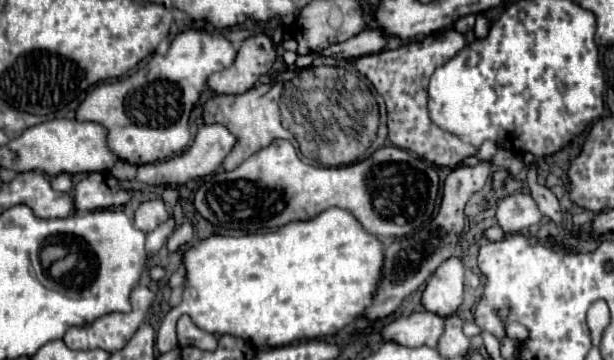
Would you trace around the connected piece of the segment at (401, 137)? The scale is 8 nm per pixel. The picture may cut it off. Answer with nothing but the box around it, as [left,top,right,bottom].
[355,28,477,168]

